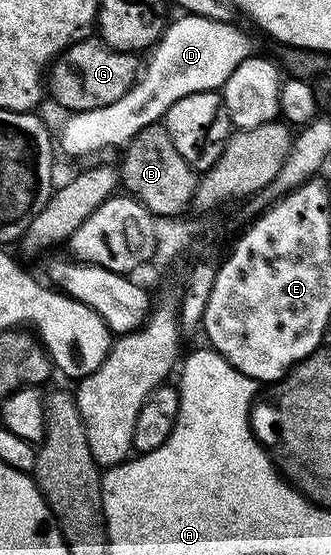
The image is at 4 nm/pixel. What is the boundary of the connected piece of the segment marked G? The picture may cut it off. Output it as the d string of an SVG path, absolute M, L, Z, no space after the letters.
M89 36L68 46L48 70L48 93L55 97L64 110L82 112L114 103L128 92L139 78L140 61L133 53L121 53L108 47L101 39Z

